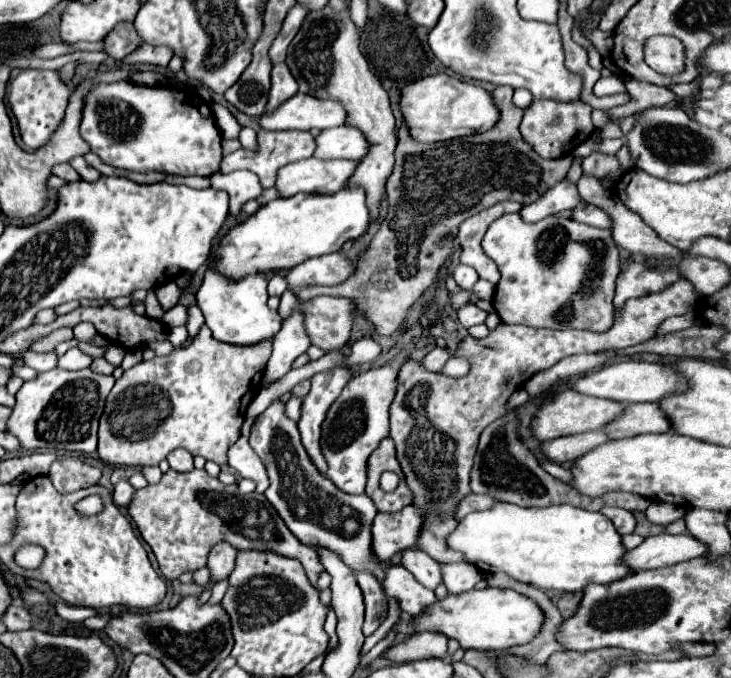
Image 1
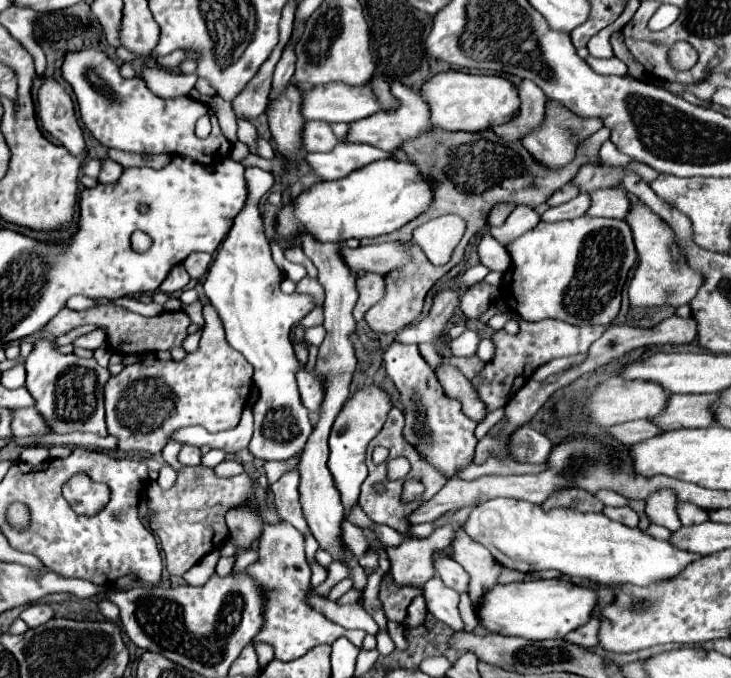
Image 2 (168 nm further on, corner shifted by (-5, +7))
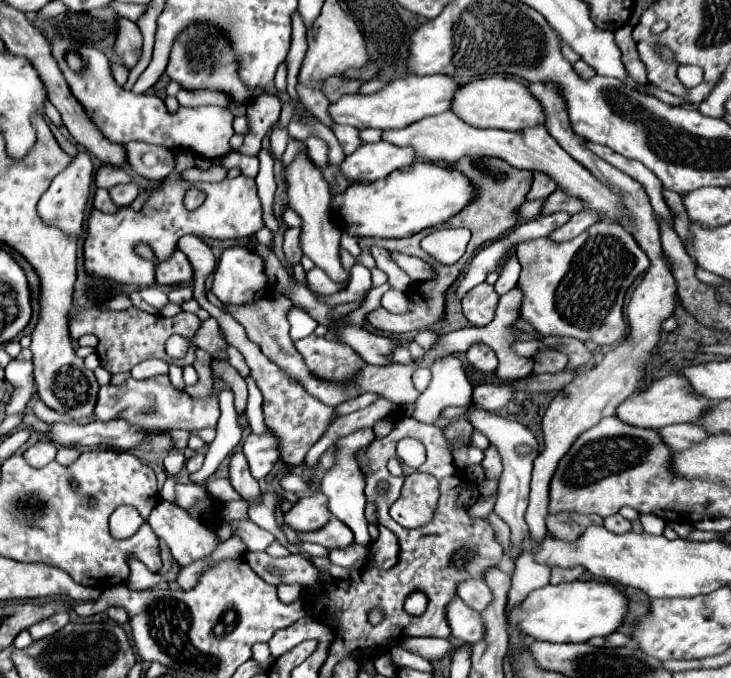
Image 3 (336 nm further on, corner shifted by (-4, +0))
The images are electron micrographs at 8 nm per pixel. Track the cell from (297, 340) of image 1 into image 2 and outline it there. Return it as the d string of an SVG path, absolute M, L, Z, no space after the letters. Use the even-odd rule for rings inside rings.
M303 277L297 283L297 293L313 293L313 297L317 297L317 301L323 301L323 289L321 289L321 283L317 281L317 277Z

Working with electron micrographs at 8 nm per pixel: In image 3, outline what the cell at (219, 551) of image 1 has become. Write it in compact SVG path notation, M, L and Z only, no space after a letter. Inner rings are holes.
M234 452L230 458L230 482L234 490L240 494L240 498L250 506L260 500L262 492L258 486L258 480L250 474L248 462L242 452Z

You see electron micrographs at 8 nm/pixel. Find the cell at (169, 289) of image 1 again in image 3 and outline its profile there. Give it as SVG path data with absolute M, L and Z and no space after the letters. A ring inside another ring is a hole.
M176 250L172 258L162 262L156 270L156 282L160 286L180 286L188 284L190 280L192 280L192 266L180 250Z

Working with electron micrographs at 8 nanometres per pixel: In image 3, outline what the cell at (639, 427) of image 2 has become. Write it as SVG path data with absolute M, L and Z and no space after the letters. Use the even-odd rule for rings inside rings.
M672 424L672 426L664 426L660 430L656 430L660 440L664 440L664 444L668 448L672 448L674 452L682 452L688 446L702 442L708 432L704 428L698 428L696 424Z

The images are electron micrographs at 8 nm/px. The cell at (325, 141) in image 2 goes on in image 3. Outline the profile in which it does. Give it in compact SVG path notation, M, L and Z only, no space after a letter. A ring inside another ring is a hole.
M334 124L332 126L332 132L334 136L338 138L344 154L352 154L358 146L360 146L360 140L358 140L358 130L352 128L352 126L338 126Z

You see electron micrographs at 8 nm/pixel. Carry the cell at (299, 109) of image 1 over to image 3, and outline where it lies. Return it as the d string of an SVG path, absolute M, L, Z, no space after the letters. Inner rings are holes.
M406 76L386 84L374 94L344 94L328 106L328 114L336 124L354 128L404 128L420 118L446 112L456 88L458 84L450 76Z

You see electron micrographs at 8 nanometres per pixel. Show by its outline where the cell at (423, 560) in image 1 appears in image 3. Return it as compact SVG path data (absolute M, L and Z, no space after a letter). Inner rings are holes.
M464 580L456 586L456 594L476 612L482 612L492 600L490 588L484 584L484 580Z

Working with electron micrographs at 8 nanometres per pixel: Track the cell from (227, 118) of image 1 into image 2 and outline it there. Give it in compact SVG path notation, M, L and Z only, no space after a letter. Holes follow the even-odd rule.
M239 121L239 133L237 135L239 135L239 141L253 147L253 155L255 155L257 153L257 137L259 137L257 129L249 121Z

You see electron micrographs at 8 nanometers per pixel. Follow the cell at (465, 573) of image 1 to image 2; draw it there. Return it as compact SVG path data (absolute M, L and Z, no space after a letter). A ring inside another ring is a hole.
M467 593L461 595L461 617L465 621L465 631L473 631L477 625L479 625L479 619L477 619L477 613L475 609L471 607L471 599Z

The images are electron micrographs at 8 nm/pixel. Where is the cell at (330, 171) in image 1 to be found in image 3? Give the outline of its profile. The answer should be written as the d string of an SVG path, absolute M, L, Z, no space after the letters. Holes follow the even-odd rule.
M376 142L356 148L356 152L348 154L338 168L350 182L374 182L414 162L416 156L412 148L398 148L394 144Z

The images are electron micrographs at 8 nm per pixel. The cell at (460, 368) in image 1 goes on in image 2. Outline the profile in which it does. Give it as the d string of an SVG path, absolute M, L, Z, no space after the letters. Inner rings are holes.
M483 339L477 349L477 357L483 361L491 361L493 355L495 355L495 343L491 339Z

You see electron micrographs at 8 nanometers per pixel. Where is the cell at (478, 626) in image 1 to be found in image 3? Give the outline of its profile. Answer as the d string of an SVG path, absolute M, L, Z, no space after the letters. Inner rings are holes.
M576 580L558 586L548 584L546 588L530 592L524 604L508 616L508 624L516 620L516 624L520 624L520 632L542 642L588 642L594 636L608 636L616 632L624 620L626 604L626 596L606 582Z

